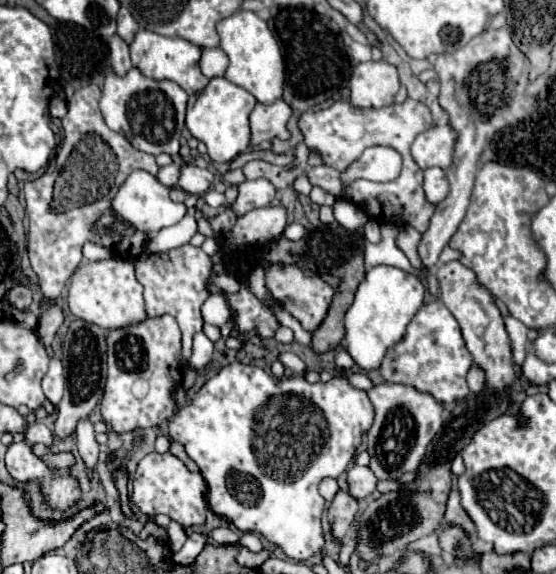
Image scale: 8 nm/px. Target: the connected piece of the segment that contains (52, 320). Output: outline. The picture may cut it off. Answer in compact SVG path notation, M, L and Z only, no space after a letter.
M41 301L41 309L43 309L43 315L39 319L39 327L35 329L35 333L39 335L39 339L45 345L51 345L53 335L57 333L59 325L63 323L63 313L55 303L47 303L47 301Z

